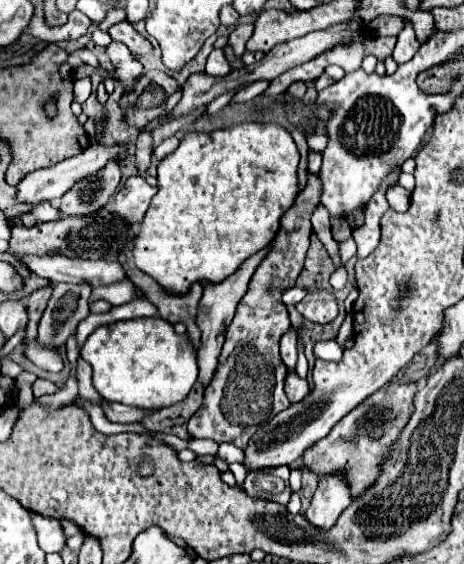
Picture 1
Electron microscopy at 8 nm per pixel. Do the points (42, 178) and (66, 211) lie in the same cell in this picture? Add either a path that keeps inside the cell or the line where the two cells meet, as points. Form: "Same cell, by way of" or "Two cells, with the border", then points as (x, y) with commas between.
Two cells, with the border (56, 202), (62, 197), (62, 194), (72, 189), (77, 181), (90, 177), (90, 174), (98, 173), (98, 170), (103, 169)

